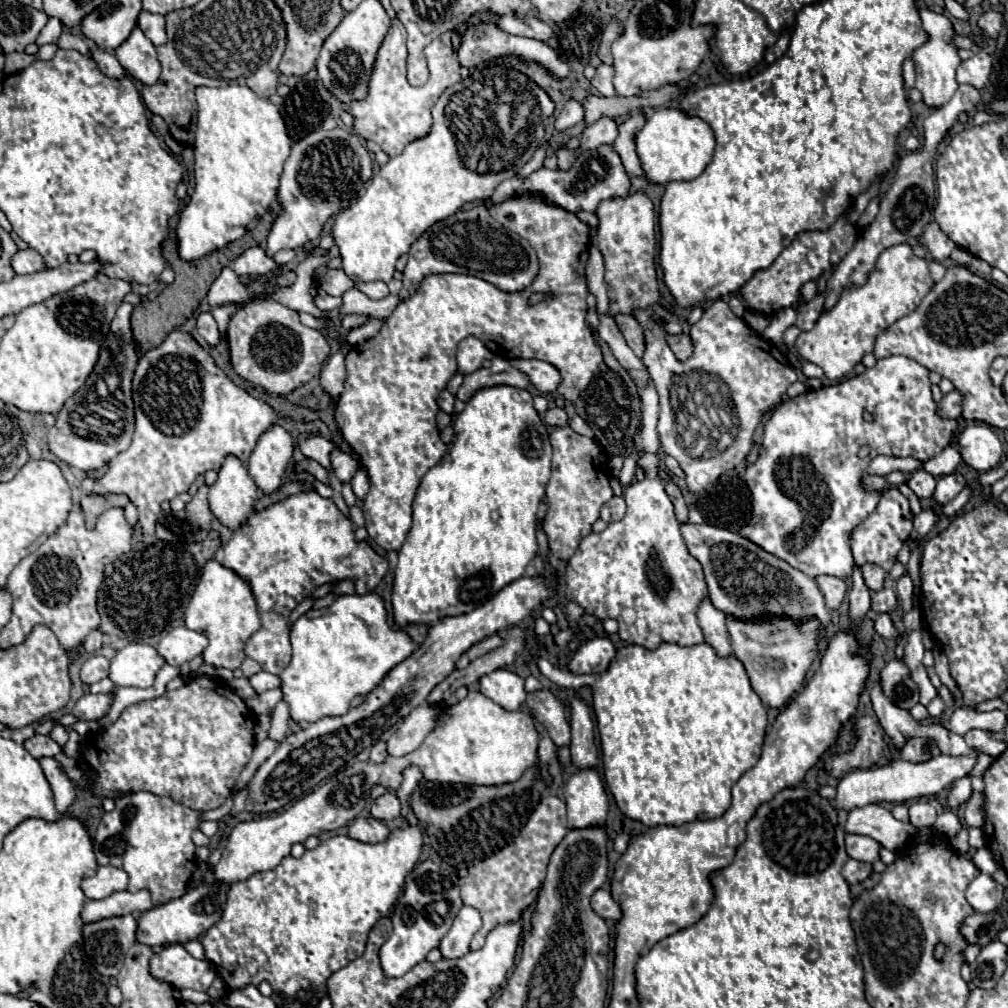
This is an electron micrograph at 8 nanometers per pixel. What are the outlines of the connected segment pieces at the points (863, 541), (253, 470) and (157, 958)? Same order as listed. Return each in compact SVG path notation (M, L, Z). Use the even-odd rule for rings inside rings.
M889 487L881 493L881 501L877 503L875 511L851 533L851 551L855 557L855 563L861 567L865 563L879 565L885 573L891 571L891 567L897 561L897 553L903 547L903 541L909 539L909 533L913 529L913 515L909 511L909 501L899 493L897 487Z
M271 427L259 437L247 467L261 493L271 495L281 487L281 479L291 461L291 455L293 441L283 427Z
M167 945L167 947L163 947L159 953L155 953L155 955L151 957L149 969L151 969L151 975L153 975L155 979L165 981L165 983L173 985L173 987L179 989L179 991L185 989L185 987L197 989L197 991L207 991L207 989L211 987L215 975L217 975L215 969L213 969L213 965L211 965L209 961L201 961L201 959L191 957L191 955L185 951L183 945Z

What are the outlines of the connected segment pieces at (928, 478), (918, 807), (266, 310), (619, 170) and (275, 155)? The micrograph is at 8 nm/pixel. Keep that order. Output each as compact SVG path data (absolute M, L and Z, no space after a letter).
M917 469L915 473L911 473L907 485L919 499L929 499L935 491L935 477L923 469Z
M915 801L911 807L909 807L909 821L913 827L921 829L921 827L933 827L935 823L935 807L929 805L927 801Z
M255 299L241 307L229 321L227 343L235 373L277 395L287 395L309 383L329 357L329 341L323 333L305 327L297 311L273 299Z
M601 145L599 149L583 153L569 171L551 171L543 167L531 173L529 177L523 179L523 185L517 189L517 193L511 199L521 197L525 193L539 193L543 195L545 201L549 201L549 205L561 207L569 213L577 213L577 211L593 213L599 201L609 197L625 197L629 193L629 177L625 167L621 165L619 155L611 151L611 145Z
M229 85L229 87L197 87L195 89L199 105L199 121L195 131L195 191L191 201L181 211L177 223L177 251L185 261L201 259L225 245L241 239L247 233L249 223L269 209L271 201L277 195L279 177L283 165L291 153L291 139L287 135L285 121L279 109L269 101L257 97L247 85Z

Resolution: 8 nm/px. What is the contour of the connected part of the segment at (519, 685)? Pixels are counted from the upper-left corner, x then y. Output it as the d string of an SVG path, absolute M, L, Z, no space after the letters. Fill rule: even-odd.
M497 669L485 677L481 677L481 693L501 705L507 711L517 711L519 705L525 701L527 693L523 689L523 677L513 671Z

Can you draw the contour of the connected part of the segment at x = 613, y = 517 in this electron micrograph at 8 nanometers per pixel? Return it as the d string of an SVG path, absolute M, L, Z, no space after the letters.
M613 497L611 501L607 501L601 509L601 519L607 523L619 521L625 515L625 501L621 497Z

